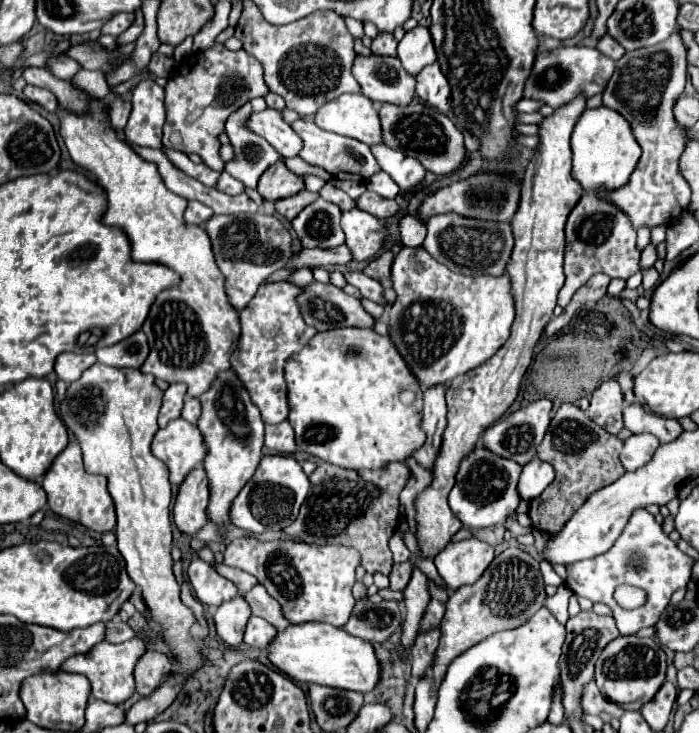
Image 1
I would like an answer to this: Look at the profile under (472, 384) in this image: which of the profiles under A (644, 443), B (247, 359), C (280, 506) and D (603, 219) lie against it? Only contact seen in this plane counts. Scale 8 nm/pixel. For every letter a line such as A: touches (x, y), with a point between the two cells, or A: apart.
A: apart
B: apart
C: apart
D: touches (564, 247)

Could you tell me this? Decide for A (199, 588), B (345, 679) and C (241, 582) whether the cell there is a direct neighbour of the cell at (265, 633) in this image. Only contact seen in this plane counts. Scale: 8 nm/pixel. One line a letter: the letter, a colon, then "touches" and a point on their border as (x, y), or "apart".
A: apart
B: touches (273, 639)
C: apart

